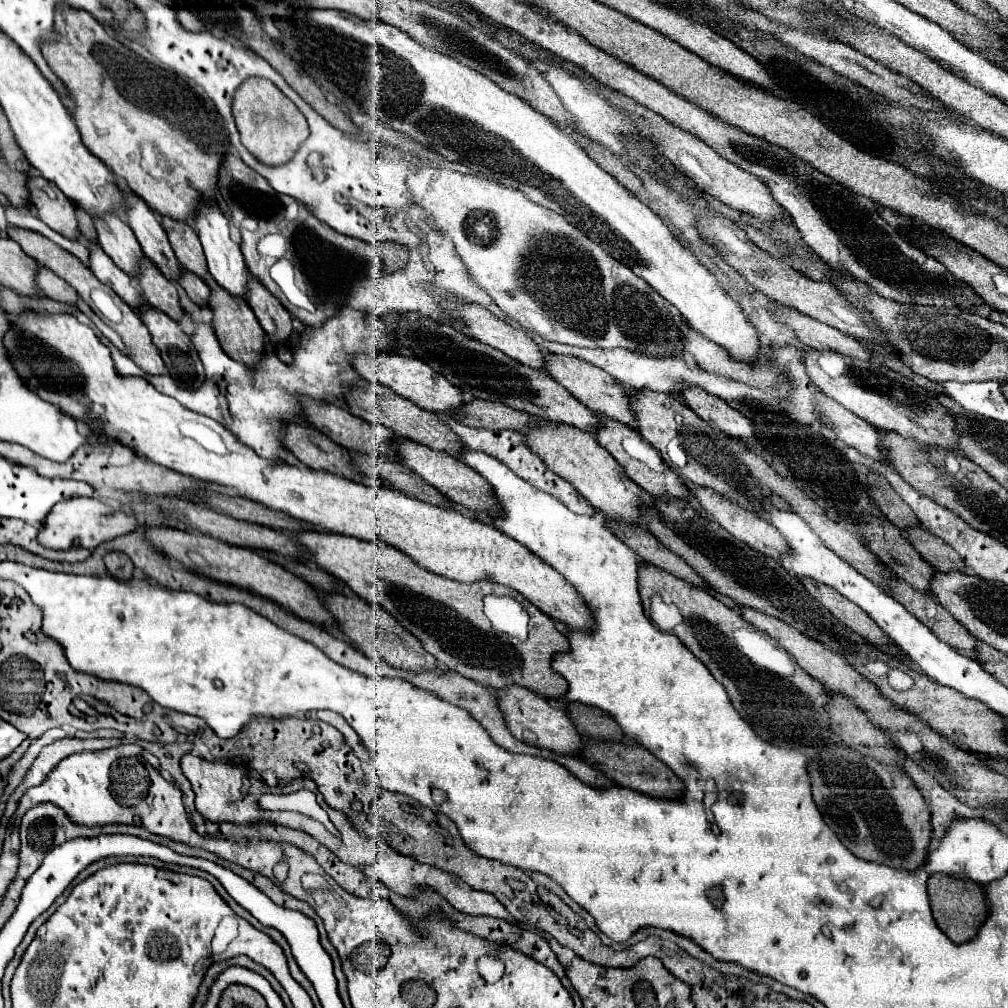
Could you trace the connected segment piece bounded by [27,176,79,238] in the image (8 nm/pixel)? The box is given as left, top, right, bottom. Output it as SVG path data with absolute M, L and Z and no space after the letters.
M29 176L27 180L29 200L35 208L37 216L53 230L61 232L63 236L77 238L79 228L75 220L75 208L69 198L63 196L63 192L43 176Z

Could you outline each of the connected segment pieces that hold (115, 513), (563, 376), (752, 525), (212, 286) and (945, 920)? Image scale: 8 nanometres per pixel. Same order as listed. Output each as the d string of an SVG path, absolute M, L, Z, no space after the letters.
M69 498L63 502L57 502L51 512L47 514L37 540L41 540L41 544L45 544L47 548L53 550L69 550L75 546L75 542L81 548L89 548L93 550L95 546L113 540L121 534L133 532L137 528L137 520L131 514L125 514L123 510L113 510L111 506L95 500L95 498Z
M547 352L543 356L545 356L545 370L549 372L549 376L555 378L561 386L565 386L581 404L585 404L593 412L605 414L613 420L619 420L619 422L635 428L635 418L629 412L629 392L617 380L613 380L613 376L609 376L601 368L597 368L585 360L577 360L575 356L557 356L551 352Z
M695 486L695 488L689 488L689 492L691 492L691 498L695 500L695 504L707 512L707 516L717 520L729 534L743 540L751 548L755 548L767 556L777 556L781 552L787 552L785 540L781 538L781 534L769 522L759 518L755 512L745 512L745 508L737 508L737 504L729 504L729 500L721 500L721 496L717 496L717 492L713 492L713 488L697 488Z
M205 278L209 290L211 290L211 298L209 298L209 308L213 310L213 330L219 338L221 348L237 362L243 364L255 364L261 350L265 348L265 332L261 328L261 324L255 320L253 310L249 308L249 304L243 298L233 298L229 292L225 292L213 278Z
M931 874L927 880L927 892L933 908L933 918L937 926L955 942L967 942L977 934L977 928L987 918L987 902L985 902L985 890L969 880L969 878L955 878L947 874Z

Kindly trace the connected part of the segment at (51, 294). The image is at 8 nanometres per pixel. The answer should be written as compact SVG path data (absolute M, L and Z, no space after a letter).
M39 266L37 268L37 286L39 290L47 296L47 298L53 298L53 300L59 300L59 302L69 302L69 304L75 304L77 300L77 292L65 282L61 280L59 276L55 276L49 268L45 266Z

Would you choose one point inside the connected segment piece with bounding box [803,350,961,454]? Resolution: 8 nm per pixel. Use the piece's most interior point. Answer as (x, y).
(882, 397)

